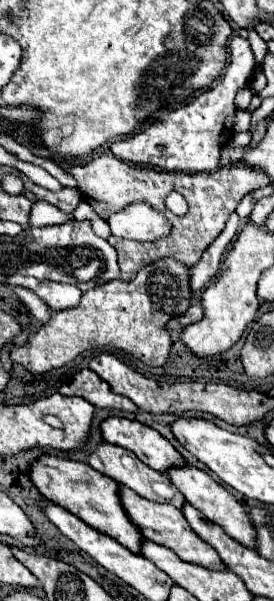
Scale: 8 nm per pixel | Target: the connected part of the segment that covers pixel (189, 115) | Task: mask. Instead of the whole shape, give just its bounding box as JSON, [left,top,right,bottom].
[110,37,254,173]

